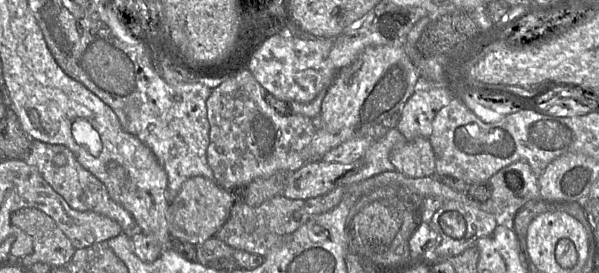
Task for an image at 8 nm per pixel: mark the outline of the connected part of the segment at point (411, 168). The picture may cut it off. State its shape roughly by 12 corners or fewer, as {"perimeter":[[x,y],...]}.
{"perimeter":[[428,138],[391,153],[394,170],[412,178],[434,177]]}

